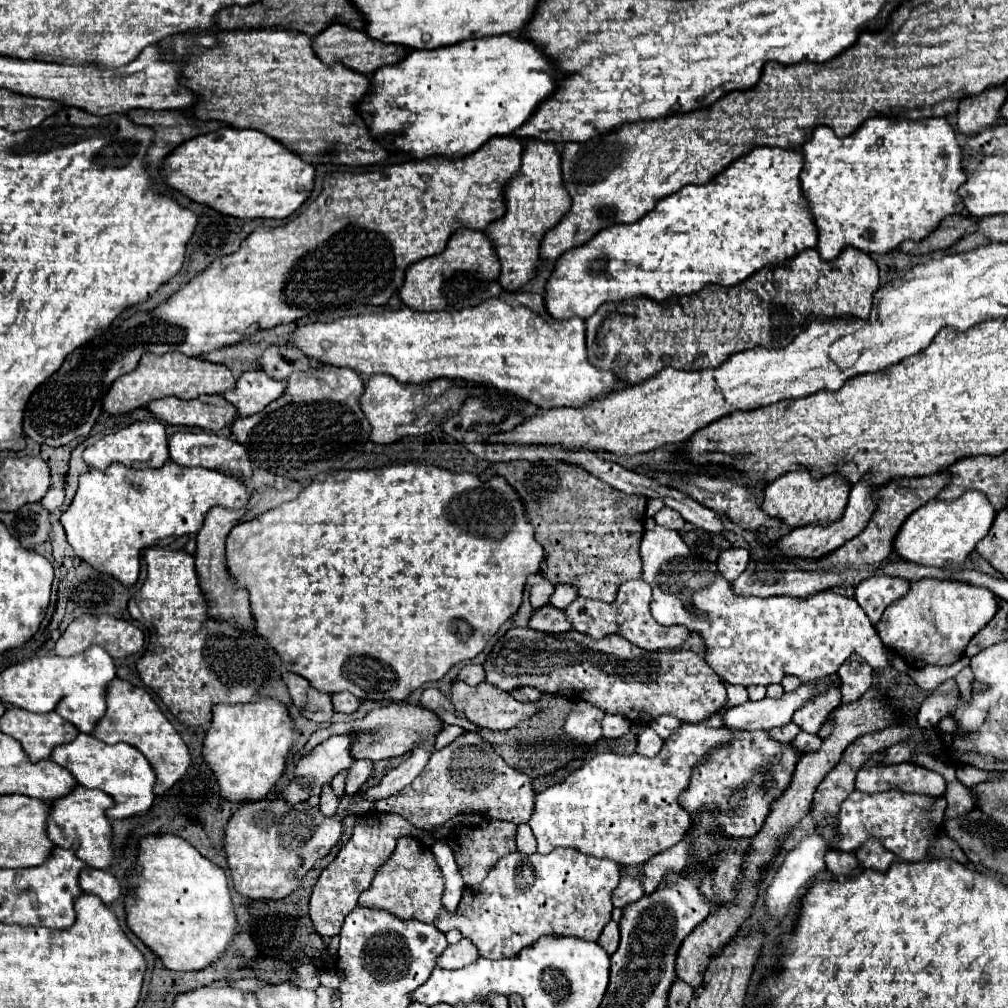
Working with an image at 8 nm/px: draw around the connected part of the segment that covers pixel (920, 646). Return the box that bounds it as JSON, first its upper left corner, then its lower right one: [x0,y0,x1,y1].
[874,578,996,668]

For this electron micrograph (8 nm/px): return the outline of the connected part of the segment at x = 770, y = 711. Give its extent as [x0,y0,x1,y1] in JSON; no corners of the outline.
[724,674,842,730]

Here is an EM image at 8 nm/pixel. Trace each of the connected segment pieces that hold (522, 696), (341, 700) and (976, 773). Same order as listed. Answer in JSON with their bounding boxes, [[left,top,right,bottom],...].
[[508,686,542,702],[332,692,358,712],[956,766,994,786]]

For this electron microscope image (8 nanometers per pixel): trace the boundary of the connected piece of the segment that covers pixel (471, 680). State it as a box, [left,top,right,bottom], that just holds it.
[456,664,484,686]

